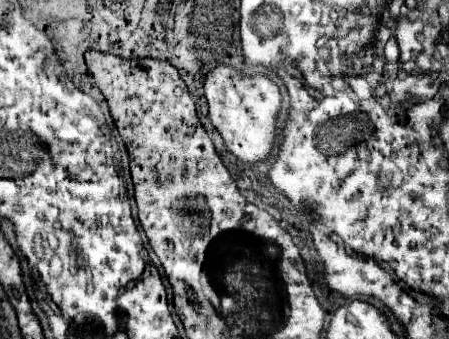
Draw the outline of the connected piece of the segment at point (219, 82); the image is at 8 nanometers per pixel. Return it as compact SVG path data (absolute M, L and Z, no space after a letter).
M217 66L205 76L205 96L209 102L209 120L223 136L227 148L239 160L251 166L267 162L279 140L277 130L281 110L279 86L265 74L245 76L235 68Z

